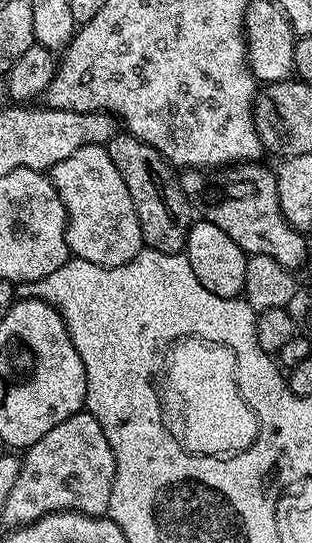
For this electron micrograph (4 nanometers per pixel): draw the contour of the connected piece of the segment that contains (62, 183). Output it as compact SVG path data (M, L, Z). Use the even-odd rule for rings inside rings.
M86 145L78 149L78 153L50 168L50 178L68 214L66 241L75 258L94 261L94 265L103 267L117 267L126 265L139 251L145 250L130 189L126 189L122 173L110 161L107 146Z

